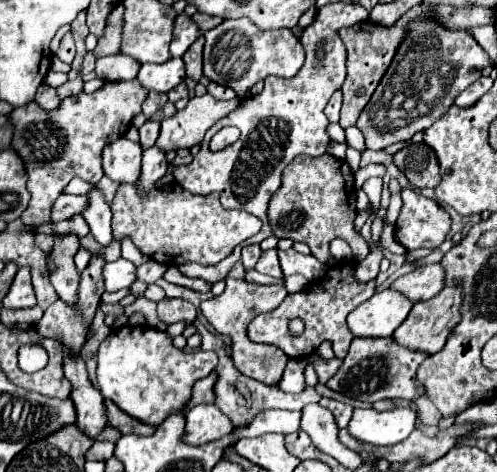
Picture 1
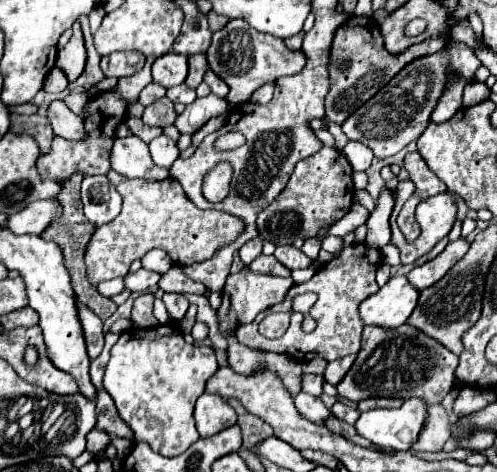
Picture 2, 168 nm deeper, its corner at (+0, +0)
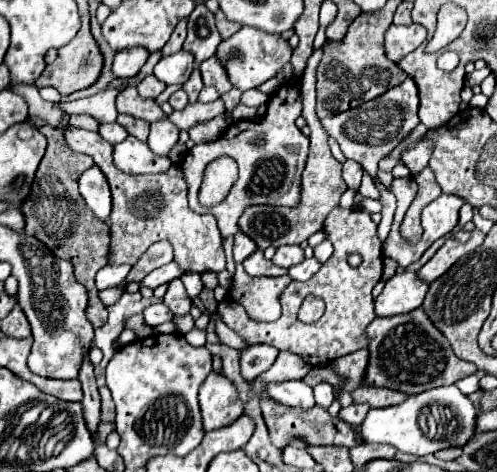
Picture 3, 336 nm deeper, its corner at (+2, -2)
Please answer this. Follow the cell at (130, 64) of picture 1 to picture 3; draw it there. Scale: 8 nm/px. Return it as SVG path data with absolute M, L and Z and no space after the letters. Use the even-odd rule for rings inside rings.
M130 48L130 50L120 50L114 58L114 74L118 78L132 78L140 72L140 68L146 64L150 52L146 48Z

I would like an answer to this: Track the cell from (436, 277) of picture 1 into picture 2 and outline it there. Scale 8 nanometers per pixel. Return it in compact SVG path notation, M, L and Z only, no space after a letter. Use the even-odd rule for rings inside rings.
M458 238L456 242L450 242L446 246L446 250L442 254L438 254L434 260L414 268L412 272L408 272L408 282L416 288L416 290L424 290L424 288L430 288L432 284L436 284L440 278L446 276L446 272L466 254L468 250L468 242L464 238Z

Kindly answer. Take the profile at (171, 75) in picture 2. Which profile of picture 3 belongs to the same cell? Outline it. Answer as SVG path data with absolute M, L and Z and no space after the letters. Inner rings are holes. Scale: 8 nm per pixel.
M186 50L164 56L154 66L154 76L164 84L184 84L194 70L194 56Z

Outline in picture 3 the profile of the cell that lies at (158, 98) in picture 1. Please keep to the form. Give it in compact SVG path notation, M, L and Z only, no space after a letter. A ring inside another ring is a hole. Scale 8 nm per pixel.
M150 74L150 76L146 76L136 88L138 88L138 94L140 94L142 98L156 98L156 96L166 88L166 84L162 84L154 74Z

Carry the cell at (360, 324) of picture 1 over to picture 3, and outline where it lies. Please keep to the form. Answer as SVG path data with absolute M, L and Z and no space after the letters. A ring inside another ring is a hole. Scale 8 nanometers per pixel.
M396 272L384 286L382 294L374 300L376 316L396 316L412 312L422 306L430 284L420 280L416 272Z

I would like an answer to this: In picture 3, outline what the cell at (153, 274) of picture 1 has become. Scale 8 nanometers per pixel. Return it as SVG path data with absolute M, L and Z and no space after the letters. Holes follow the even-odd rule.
M158 242L152 244L142 256L140 260L132 266L130 274L126 276L126 280L122 284L118 284L120 288L126 288L130 282L140 282L146 274L150 274L152 270L170 264L174 260L174 252L172 252L172 244L170 242Z

